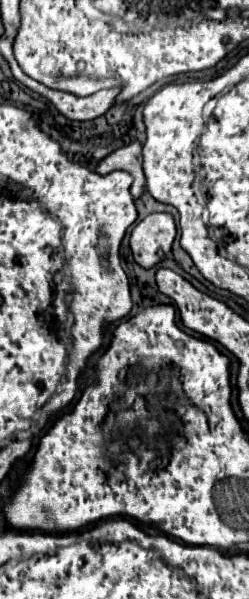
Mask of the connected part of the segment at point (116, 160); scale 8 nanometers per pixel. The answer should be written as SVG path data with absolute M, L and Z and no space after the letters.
M134 141L126 147L116 149L114 153L110 153L106 159L102 159L96 167L96 171L100 175L108 175L112 171L126 171L132 175L134 183L132 183L132 193L134 197L142 195L142 189L146 185L144 173L142 173L142 143Z

